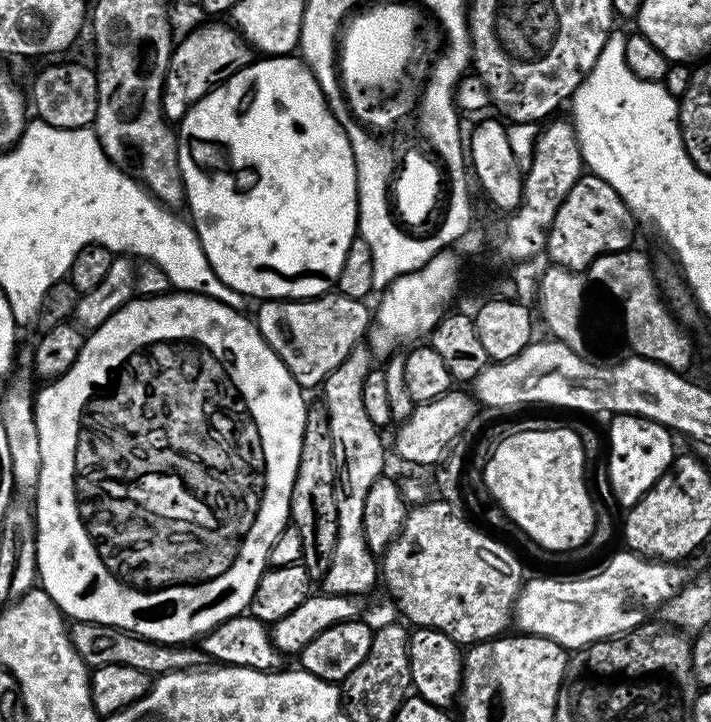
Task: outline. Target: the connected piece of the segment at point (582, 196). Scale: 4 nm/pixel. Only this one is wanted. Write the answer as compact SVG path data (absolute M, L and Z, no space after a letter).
M591 174L581 175L570 194L558 209L558 225L564 231L564 240L572 252L580 252L576 260L581 266L592 263L593 258L603 252L623 252L632 240L632 211L626 207L623 198L605 180Z

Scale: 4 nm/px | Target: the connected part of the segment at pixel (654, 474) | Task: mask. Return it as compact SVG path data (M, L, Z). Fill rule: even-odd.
M616 414L608 424L608 484L624 510L632 508L663 478L674 463L673 433L641 416Z

